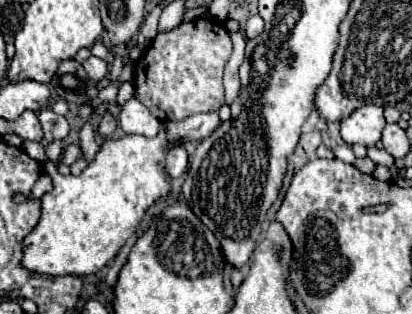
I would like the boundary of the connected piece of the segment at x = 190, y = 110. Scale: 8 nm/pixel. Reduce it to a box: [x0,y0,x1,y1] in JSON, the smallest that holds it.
[135,18,233,122]

